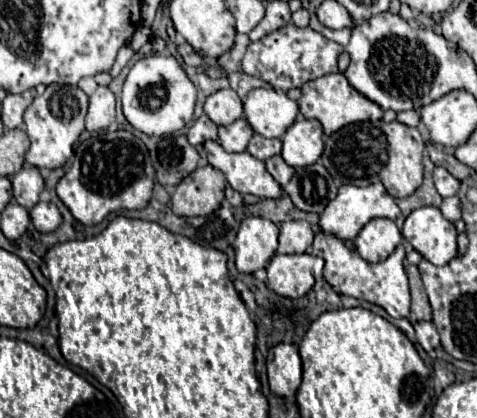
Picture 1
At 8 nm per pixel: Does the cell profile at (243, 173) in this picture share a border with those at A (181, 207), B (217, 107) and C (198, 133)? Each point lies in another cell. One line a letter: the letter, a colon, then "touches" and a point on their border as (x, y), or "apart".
A: touches (220, 170)
B: apart
C: touches (208, 140)

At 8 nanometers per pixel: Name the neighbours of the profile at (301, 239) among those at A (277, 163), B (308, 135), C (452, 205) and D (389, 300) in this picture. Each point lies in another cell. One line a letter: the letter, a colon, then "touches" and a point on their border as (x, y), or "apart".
A: apart
B: apart
C: apart
D: touches (312, 242)

